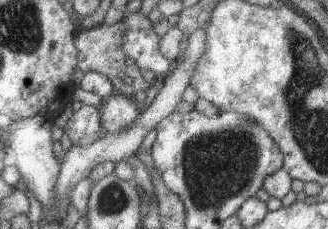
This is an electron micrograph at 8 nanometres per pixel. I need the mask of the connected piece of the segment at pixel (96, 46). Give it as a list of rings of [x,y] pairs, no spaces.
[[[125,21],[116,22],[114,25],[105,23],[90,29],[77,28],[77,40],[79,51],[78,68],[85,74],[91,71],[108,76],[115,85],[116,92],[123,93],[129,97],[137,92],[147,92],[154,82],[147,82],[143,78],[143,72],[139,63],[124,51],[124,36],[127,36],[128,26]]]

